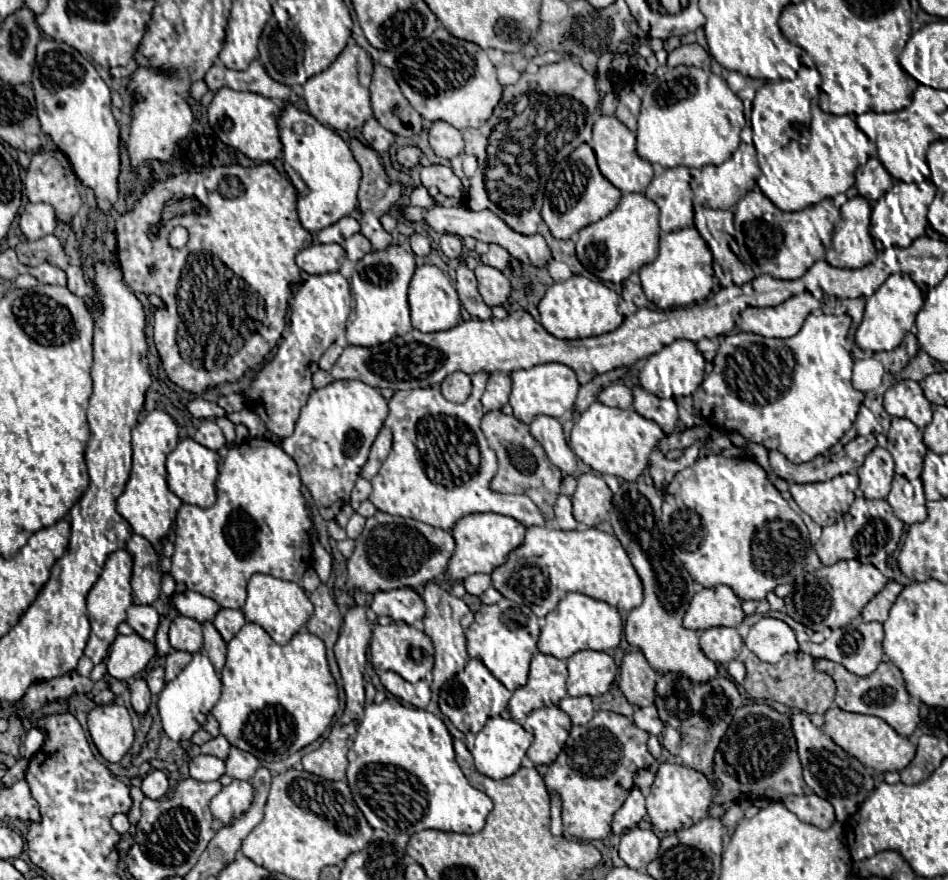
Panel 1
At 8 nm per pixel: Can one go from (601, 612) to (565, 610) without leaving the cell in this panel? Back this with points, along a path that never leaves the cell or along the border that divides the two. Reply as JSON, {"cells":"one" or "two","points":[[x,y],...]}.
{"cells":"one","points":[[565,609]]}

